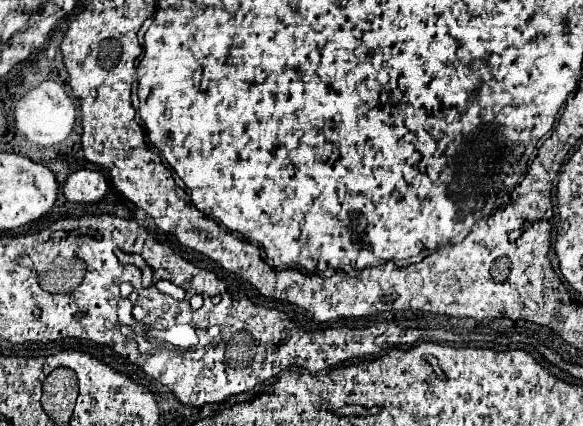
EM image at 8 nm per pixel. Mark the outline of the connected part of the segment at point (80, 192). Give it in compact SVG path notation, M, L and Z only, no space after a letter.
M80 169L66 179L64 197L72 203L100 201L108 193L108 179L102 171Z

